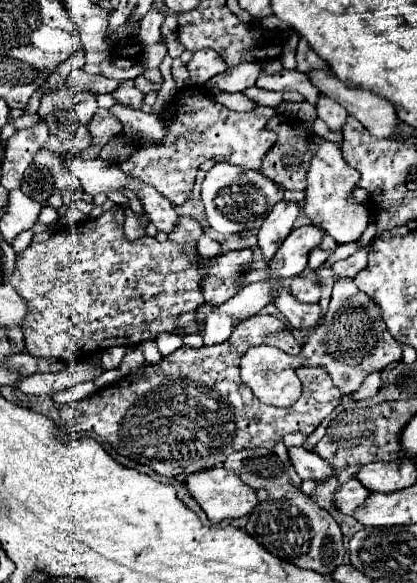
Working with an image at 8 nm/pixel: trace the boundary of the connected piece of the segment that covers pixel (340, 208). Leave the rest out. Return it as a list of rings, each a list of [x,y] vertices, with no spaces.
[[[313,137],[311,149],[315,151],[315,157],[311,159],[309,175],[307,175],[307,189],[305,189],[305,201],[303,211],[311,225],[323,229],[327,235],[331,235],[339,245],[357,241],[361,233],[368,226],[370,213],[365,204],[355,204],[353,201],[353,189],[359,183],[359,173],[345,163],[341,157],[341,149],[335,143],[329,143],[321,137]]]

